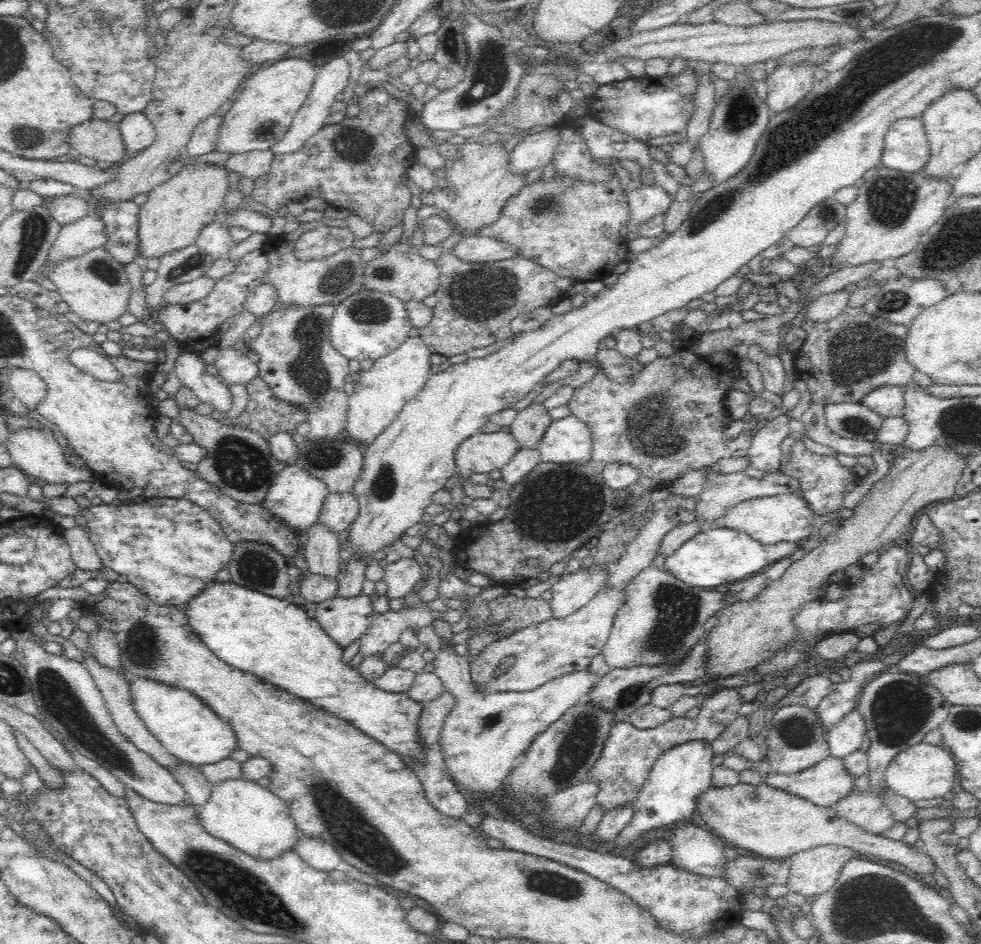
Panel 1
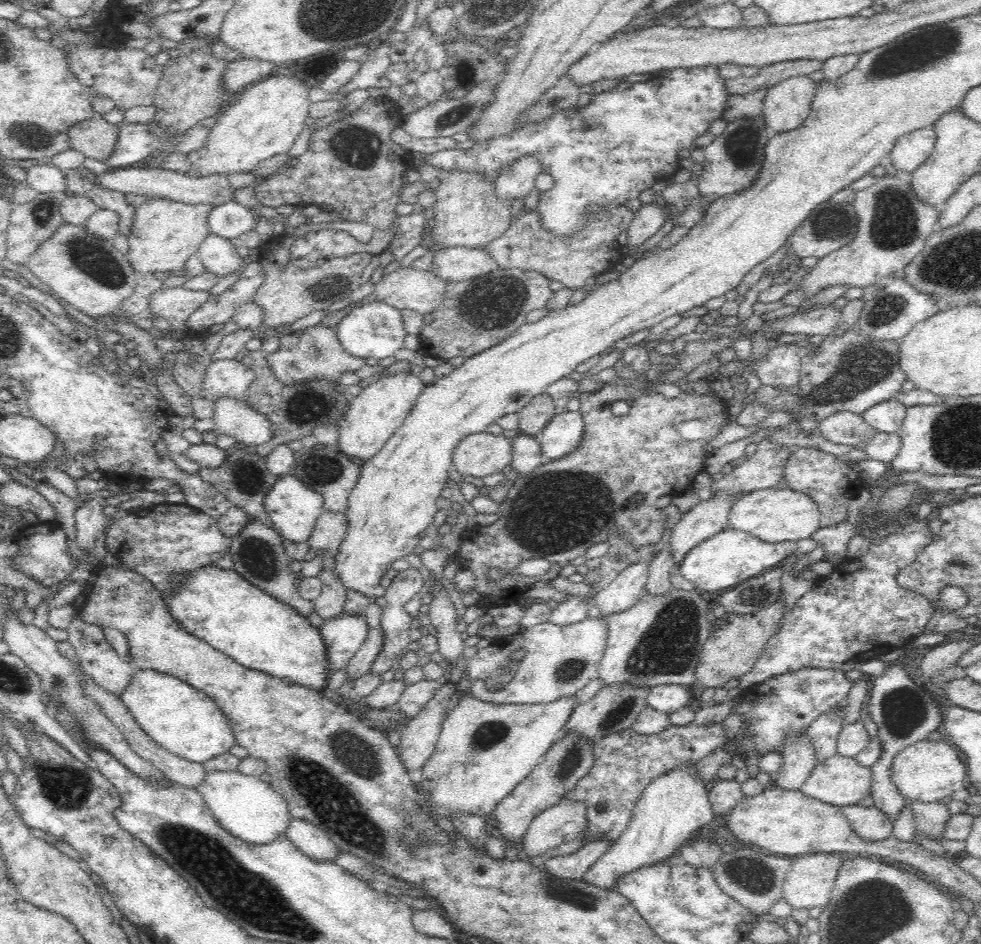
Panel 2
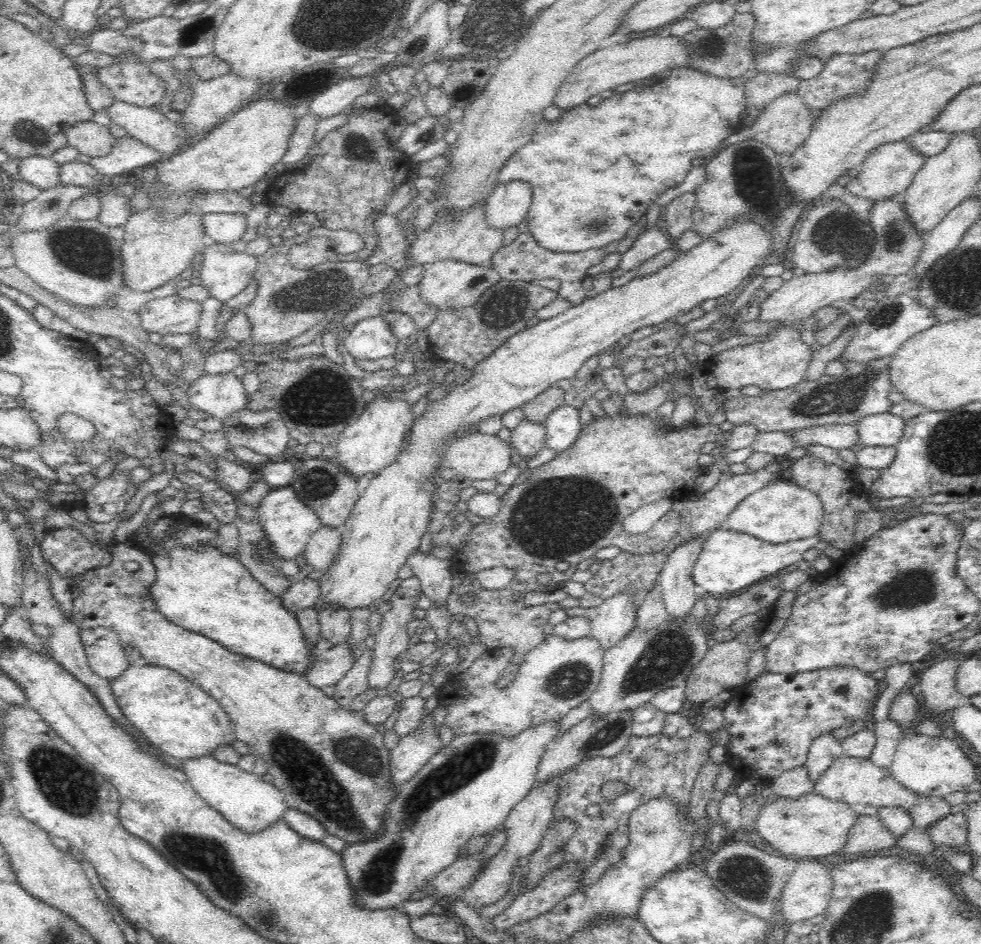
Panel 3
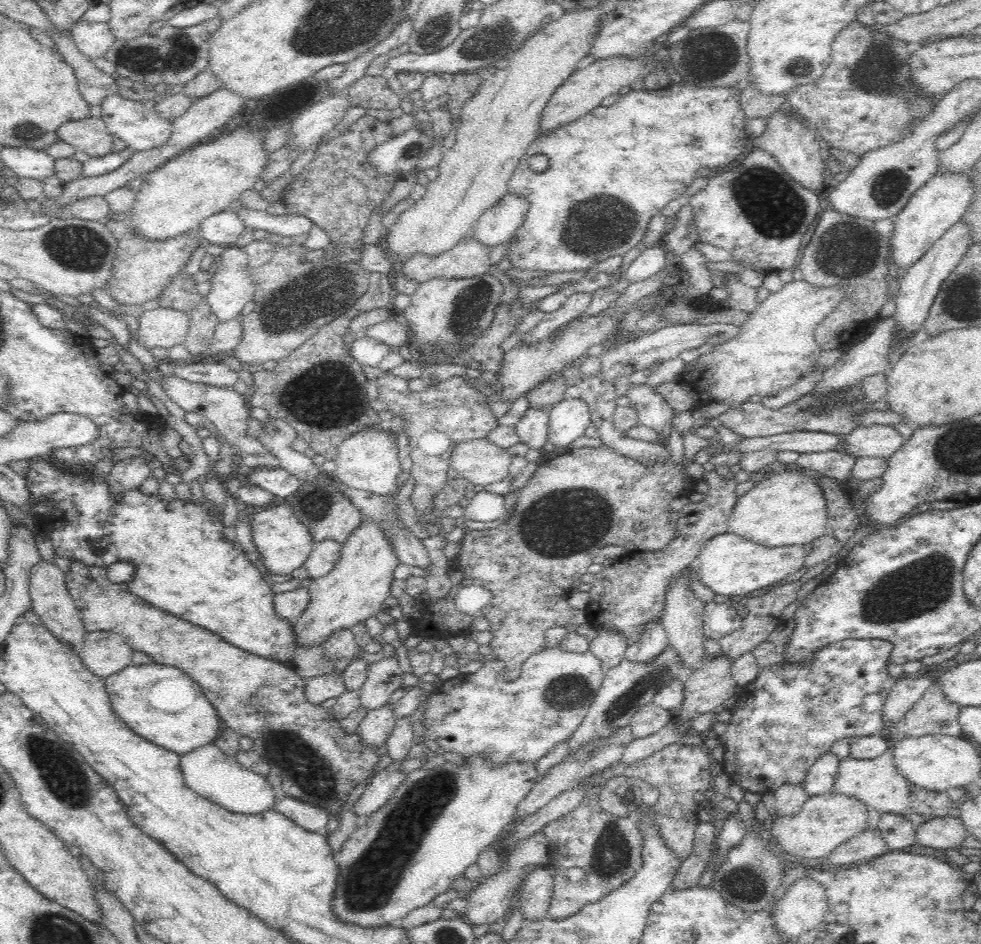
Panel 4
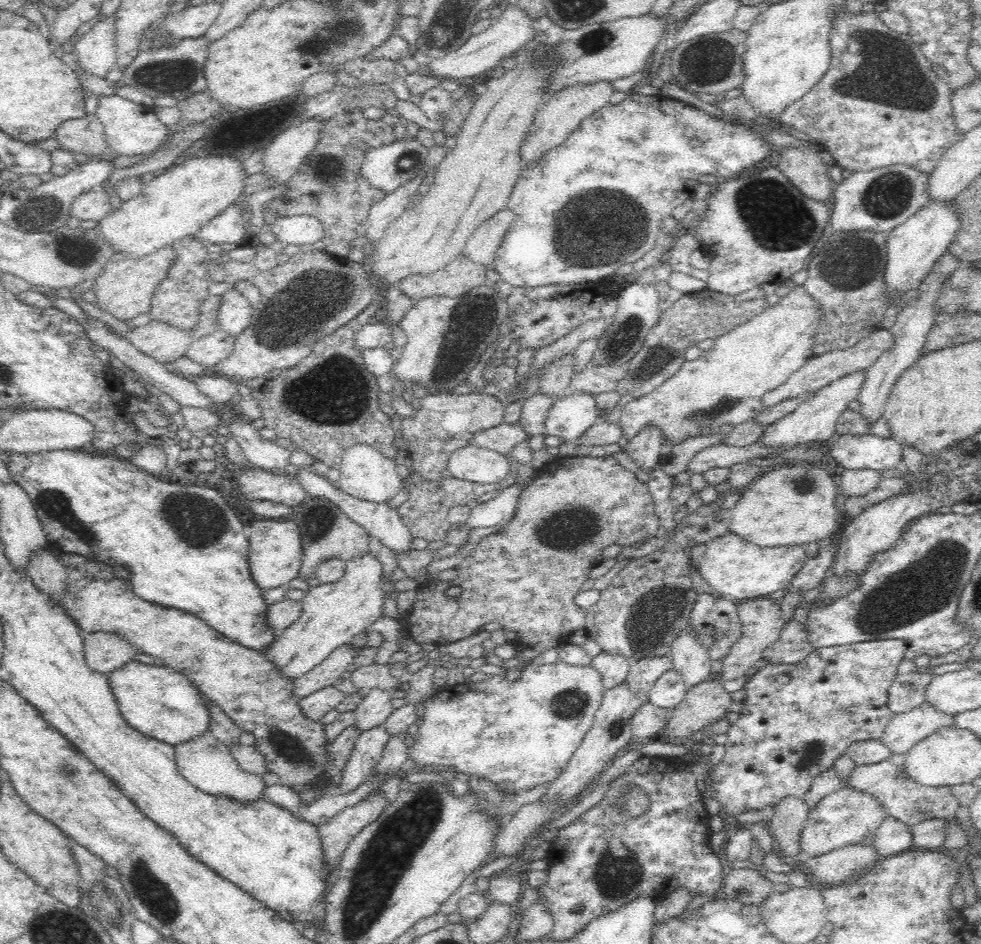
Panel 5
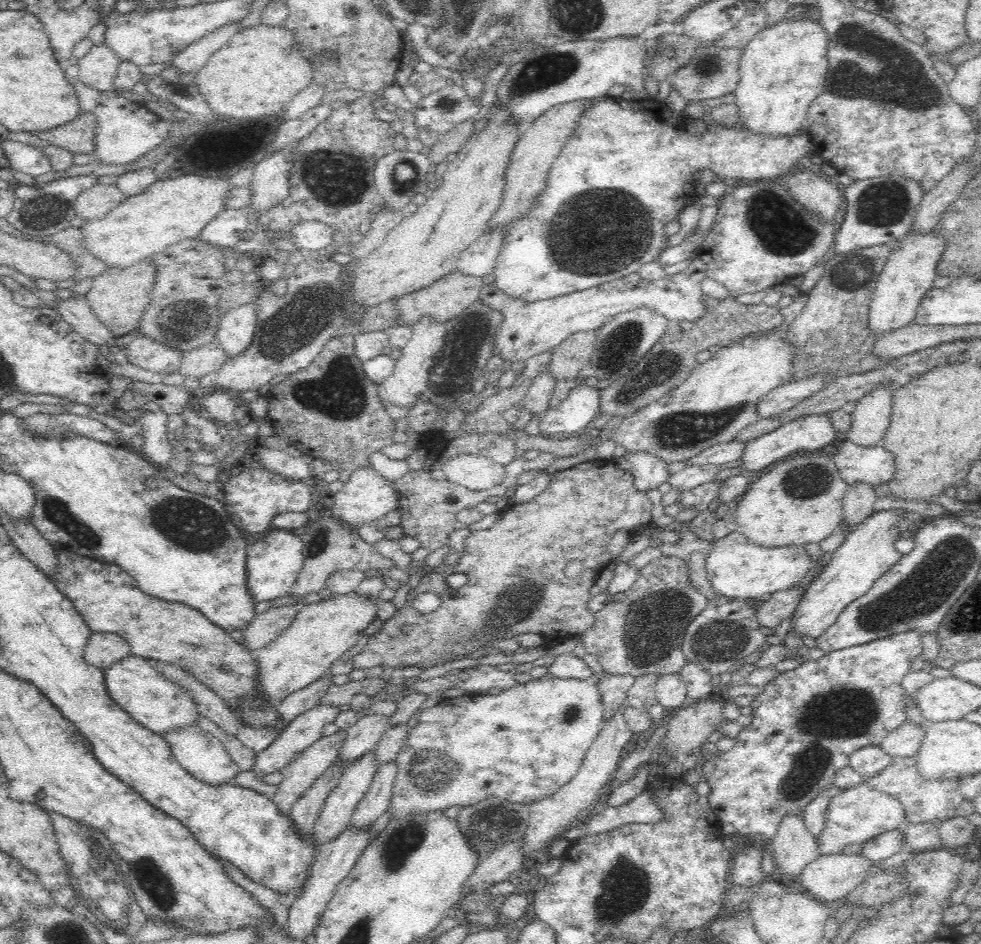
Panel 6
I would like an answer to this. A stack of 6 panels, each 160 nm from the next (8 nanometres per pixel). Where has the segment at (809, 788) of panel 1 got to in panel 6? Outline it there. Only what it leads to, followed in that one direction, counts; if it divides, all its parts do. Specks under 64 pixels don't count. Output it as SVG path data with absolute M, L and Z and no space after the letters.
M894 757L881 773L869 778L867 783L876 790L896 797L906 811L906 822L912 824L930 823L938 826L945 820L960 815L958 808L963 803L960 780L956 778L926 778L918 772L916 758Z

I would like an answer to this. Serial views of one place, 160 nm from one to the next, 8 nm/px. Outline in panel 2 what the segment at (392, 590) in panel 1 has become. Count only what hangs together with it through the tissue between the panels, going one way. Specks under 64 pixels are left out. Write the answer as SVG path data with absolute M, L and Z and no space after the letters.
M410 567L408 570L399 572L392 579L391 585L384 590L386 604L379 622L379 626L382 627L382 648L380 648L378 656L372 663L370 673L374 673L374 675L380 677L384 672L397 668L400 656L406 652L408 644L412 642L410 641L410 631L412 629L410 624L413 617L408 614L405 606L408 602L410 603L411 600L417 598L424 583L425 580L421 571Z

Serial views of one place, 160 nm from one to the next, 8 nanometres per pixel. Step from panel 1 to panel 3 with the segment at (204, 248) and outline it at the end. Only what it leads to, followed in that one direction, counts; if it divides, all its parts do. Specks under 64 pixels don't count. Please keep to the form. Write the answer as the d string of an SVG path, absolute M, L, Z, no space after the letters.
M208 243L198 271L208 296L227 306L231 298L252 285L257 267L257 259L245 251L235 252L231 245Z

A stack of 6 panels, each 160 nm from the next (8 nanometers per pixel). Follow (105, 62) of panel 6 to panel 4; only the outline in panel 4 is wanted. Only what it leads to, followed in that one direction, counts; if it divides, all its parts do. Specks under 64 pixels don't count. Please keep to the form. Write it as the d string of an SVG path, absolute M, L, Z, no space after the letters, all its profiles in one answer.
M78 22L72 31L76 48L92 62L106 58L116 42L107 23Z

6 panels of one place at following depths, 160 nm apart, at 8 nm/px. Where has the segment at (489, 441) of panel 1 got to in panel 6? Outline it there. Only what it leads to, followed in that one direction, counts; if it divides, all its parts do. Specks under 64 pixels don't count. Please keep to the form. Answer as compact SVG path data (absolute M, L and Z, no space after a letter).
M458 454L441 468L446 481L473 492L484 492L503 484L505 467L476 454Z

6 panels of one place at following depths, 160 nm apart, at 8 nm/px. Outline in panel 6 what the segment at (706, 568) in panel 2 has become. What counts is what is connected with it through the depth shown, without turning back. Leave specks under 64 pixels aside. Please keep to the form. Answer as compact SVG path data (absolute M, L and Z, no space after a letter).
M734 531L715 541L706 561L707 573L718 593L724 597L757 604L765 595L788 590L798 584L815 565L804 546L762 547L750 544L740 532Z

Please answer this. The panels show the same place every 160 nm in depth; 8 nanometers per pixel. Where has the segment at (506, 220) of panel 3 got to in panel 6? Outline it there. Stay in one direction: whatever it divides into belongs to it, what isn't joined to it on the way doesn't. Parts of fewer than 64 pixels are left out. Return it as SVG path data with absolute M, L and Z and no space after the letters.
M490 232L490 234L480 236L460 256L458 270L462 274L476 276L476 278L484 278L484 276L492 274L498 254L500 254L500 246L502 246L502 236L498 232Z

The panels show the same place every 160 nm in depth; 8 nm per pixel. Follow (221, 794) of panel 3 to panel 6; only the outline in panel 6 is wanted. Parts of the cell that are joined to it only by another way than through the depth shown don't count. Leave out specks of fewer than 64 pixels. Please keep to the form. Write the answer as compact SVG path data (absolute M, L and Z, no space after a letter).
M198 725L182 726L174 728L168 732L158 734L171 748L172 754L176 760L183 766L194 778L207 782L208 784L226 784L236 776L241 770L239 766L231 759L219 739L214 735L206 733Z

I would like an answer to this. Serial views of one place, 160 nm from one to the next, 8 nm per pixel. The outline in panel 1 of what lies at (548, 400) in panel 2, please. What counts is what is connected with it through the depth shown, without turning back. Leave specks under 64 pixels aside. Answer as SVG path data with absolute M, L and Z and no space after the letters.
M539 402L517 411L514 422L511 424L511 435L520 447L534 448L542 440L546 429L553 421L548 411Z

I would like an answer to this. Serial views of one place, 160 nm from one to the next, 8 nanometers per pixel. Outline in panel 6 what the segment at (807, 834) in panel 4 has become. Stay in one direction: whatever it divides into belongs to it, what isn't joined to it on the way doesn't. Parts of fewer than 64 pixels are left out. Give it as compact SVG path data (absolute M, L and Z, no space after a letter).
M867 782L840 791L830 803L826 811L825 829L817 838L822 855L838 854L850 844L863 845L872 838L902 828L906 823L906 811L902 803L894 796L872 788Z

